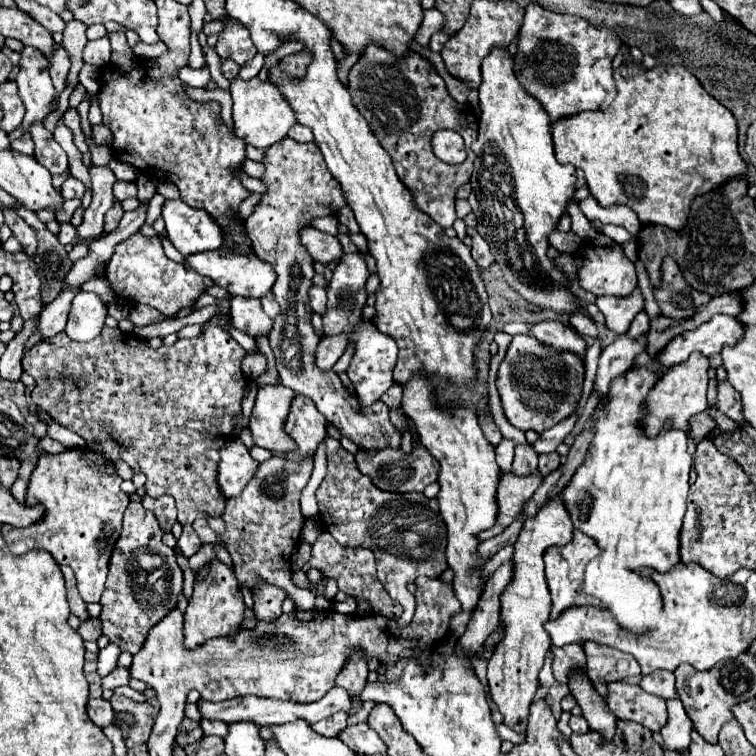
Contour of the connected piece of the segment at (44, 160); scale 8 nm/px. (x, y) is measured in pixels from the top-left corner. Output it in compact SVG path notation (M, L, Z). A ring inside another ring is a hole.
M32 125L30 135L34 139L36 151L34 157L52 173L52 175L62 175L68 171L68 157L64 149L54 141L54 135L44 129L44 125Z

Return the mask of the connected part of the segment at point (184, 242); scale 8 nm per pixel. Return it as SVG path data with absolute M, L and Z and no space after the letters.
M182 199L164 203L162 217L172 245L182 255L214 251L224 245L224 231L220 231L220 225L212 215L202 209L188 207Z

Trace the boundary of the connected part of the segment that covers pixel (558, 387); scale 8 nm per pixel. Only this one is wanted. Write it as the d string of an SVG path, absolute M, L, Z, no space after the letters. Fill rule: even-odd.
M516 335L508 347L508 353L504 361L500 363L498 375L496 375L496 387L502 399L502 409L504 415L512 425L516 425L522 431L534 429L538 433L546 431L548 427L554 427L562 419L566 419L574 409L576 403L580 401L582 395L582 383L584 383L584 363L578 355L574 353L560 353L554 347L542 345L536 337L532 335Z

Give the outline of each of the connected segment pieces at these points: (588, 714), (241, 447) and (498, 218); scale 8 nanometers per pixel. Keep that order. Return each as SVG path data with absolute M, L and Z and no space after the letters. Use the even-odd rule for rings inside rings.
M572 675L570 691L576 697L578 705L582 707L582 715L588 721L588 727L594 731L600 731L606 739L612 739L616 733L616 715L612 715L608 703L596 693L594 685L588 681L586 675Z
M230 437L224 447L220 447L218 483L222 493L226 497L236 497L248 485L248 479L252 479L256 467L258 465L250 457L248 447L238 437Z
M494 49L482 63L482 85L480 93L480 131L478 139L472 143L472 151L476 153L474 159L474 173L472 173L472 193L468 203L478 219L476 229L488 241L490 251L500 267L506 283L518 291L526 301L552 309L556 313L572 315L580 311L584 305L594 303L596 295L584 291L578 283L578 277L572 281L568 275L548 257L550 241L548 235L556 231L560 217L566 213L568 203L574 201L576 193L576 169L572 165L560 165L554 155L554 143L550 133L550 117L544 107L524 91L520 81L514 75L514 63L506 49Z

